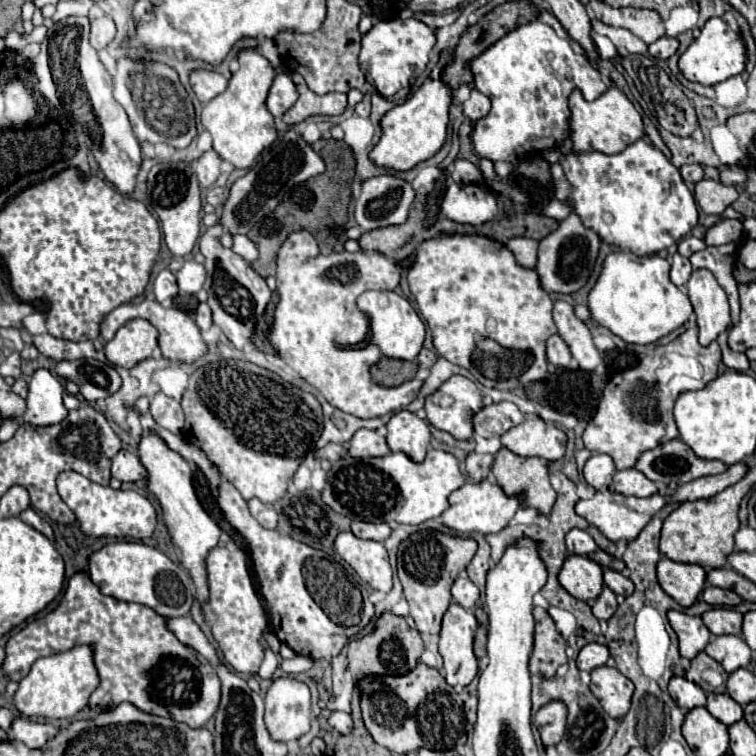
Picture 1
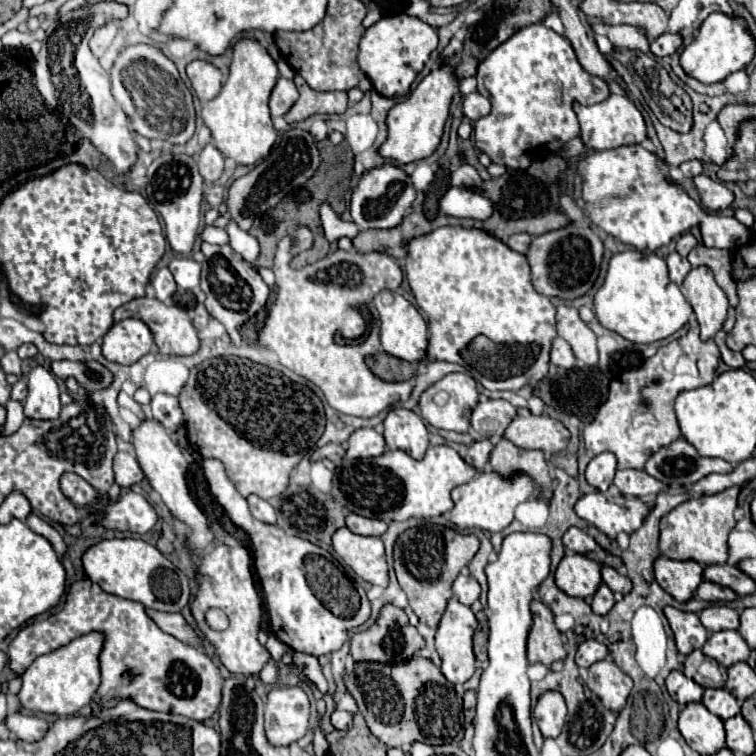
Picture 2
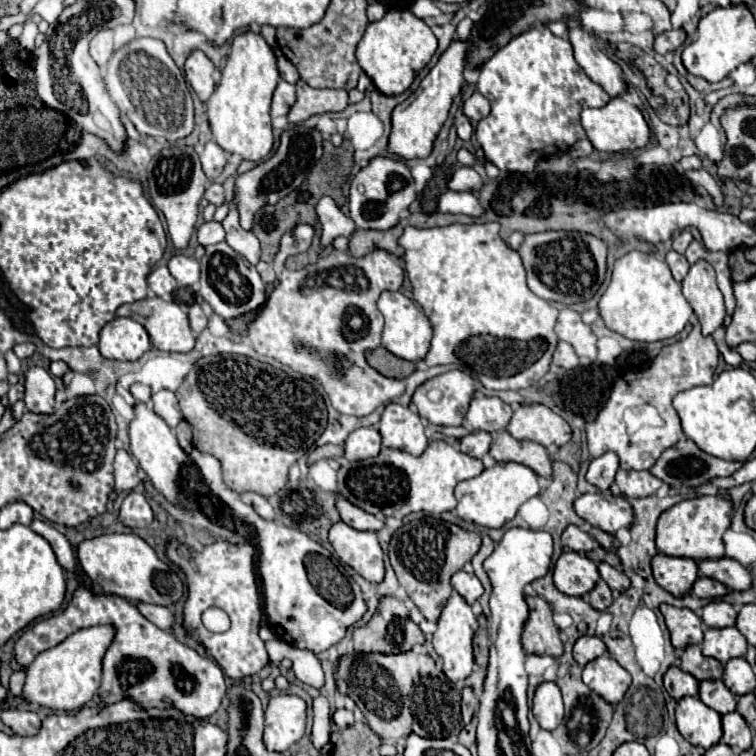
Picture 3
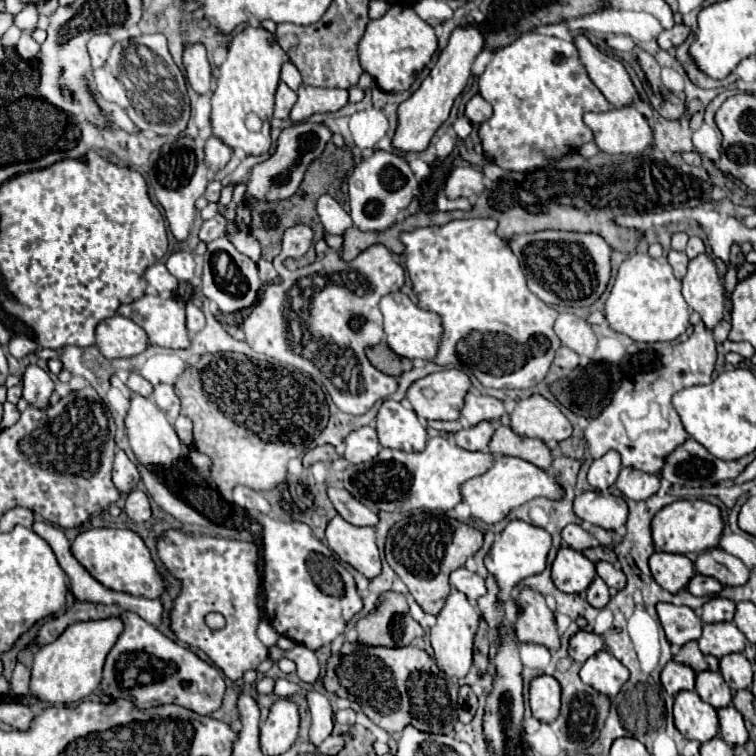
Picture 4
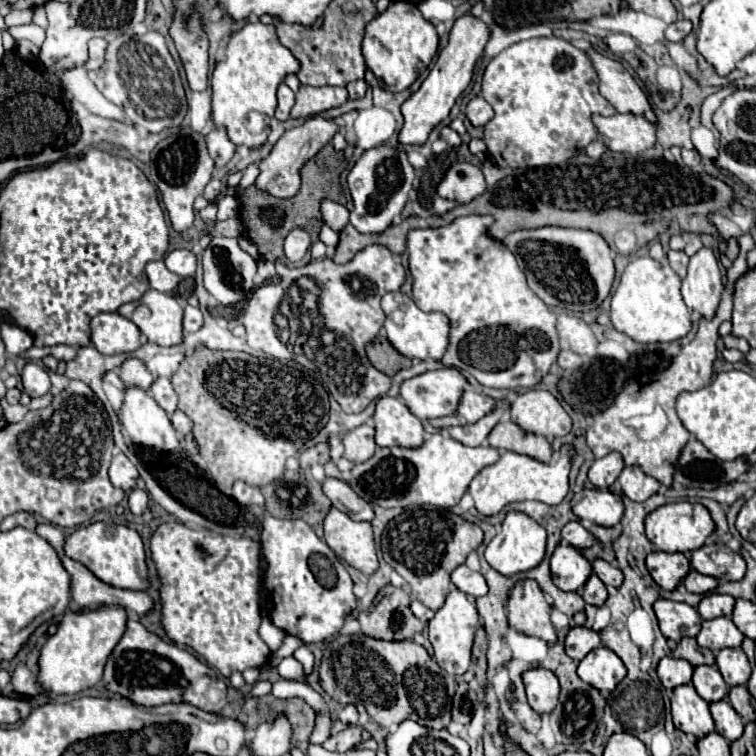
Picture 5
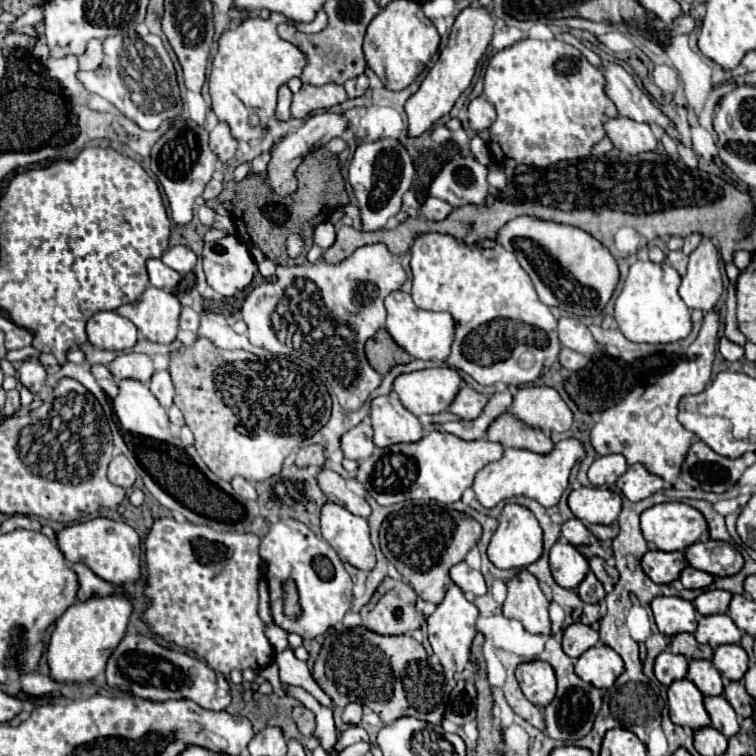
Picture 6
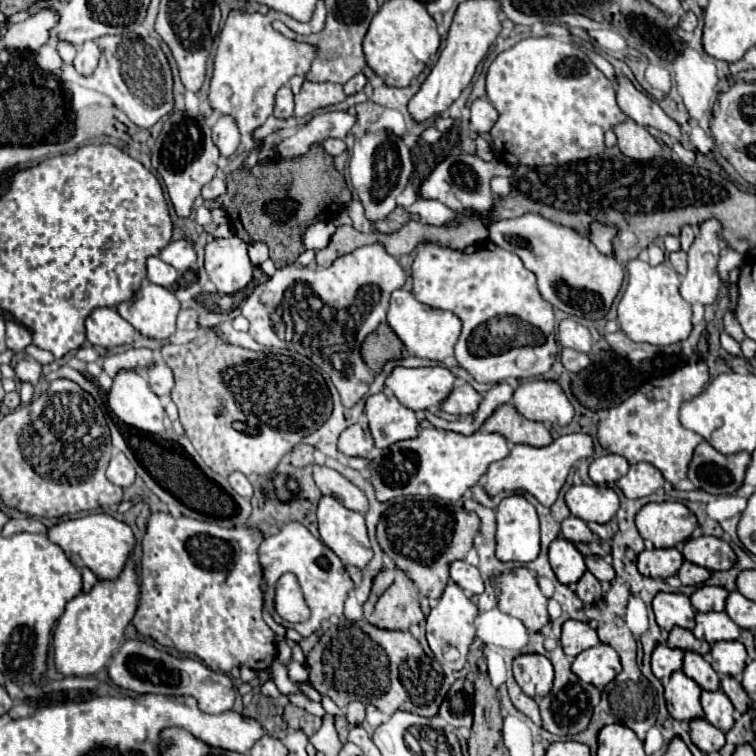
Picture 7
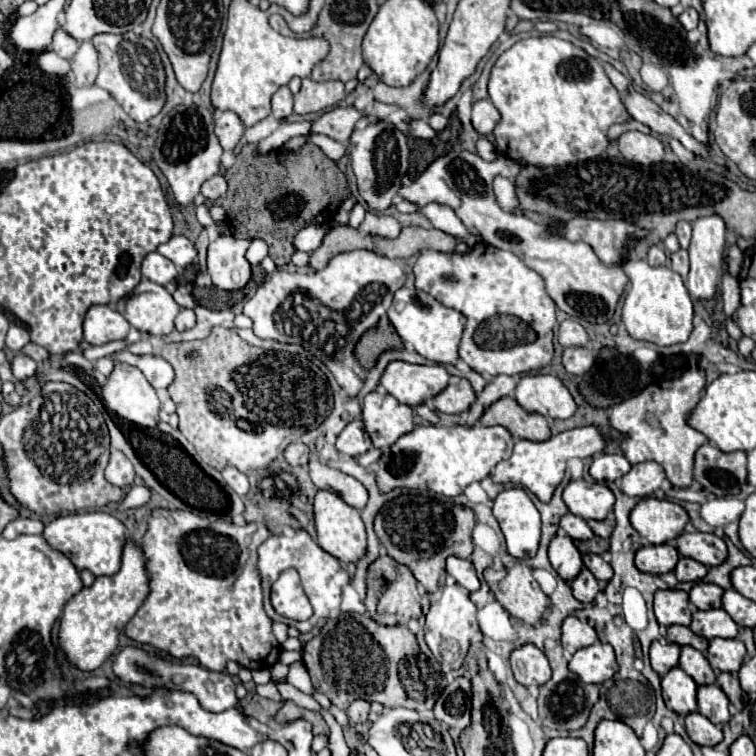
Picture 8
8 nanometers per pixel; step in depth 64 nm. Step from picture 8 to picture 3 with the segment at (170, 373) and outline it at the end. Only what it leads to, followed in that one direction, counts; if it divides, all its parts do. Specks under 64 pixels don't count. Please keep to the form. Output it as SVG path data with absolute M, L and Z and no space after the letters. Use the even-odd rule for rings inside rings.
M160 390L160 392L152 394L152 408L170 428L176 428L178 422L182 420L178 400L176 400L174 392L170 392L170 390Z

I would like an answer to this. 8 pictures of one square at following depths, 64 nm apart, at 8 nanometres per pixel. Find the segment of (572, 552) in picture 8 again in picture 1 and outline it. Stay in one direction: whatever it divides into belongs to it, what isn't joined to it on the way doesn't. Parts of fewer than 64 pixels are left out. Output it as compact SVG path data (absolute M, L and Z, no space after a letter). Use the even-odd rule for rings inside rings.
M568 556L560 574L560 584L578 600L594 600L600 596L604 582L602 582L602 566L586 556Z

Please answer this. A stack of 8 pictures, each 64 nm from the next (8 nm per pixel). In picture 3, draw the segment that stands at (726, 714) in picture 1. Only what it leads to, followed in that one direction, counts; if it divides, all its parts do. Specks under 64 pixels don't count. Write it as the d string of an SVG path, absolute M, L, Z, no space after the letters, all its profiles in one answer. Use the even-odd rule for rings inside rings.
M718 680L718 682L700 682L700 694L698 696L708 708L716 710L718 714L734 712L736 704L738 704L738 696L730 694L730 690L726 690L722 680Z

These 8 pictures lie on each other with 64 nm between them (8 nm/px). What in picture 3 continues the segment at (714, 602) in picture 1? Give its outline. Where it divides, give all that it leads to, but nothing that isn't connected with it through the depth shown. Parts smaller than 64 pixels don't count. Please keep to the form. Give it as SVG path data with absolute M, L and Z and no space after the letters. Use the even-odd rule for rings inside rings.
M698 578L698 582L692 586L692 594L696 594L698 598L722 598L726 596L730 590L726 586L722 586L720 582L714 582L712 578Z

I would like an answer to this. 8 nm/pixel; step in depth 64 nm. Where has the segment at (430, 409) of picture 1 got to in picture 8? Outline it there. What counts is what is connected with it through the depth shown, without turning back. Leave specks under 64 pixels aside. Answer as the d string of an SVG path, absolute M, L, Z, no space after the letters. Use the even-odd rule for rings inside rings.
M390 362L380 384L402 404L420 406L430 402L448 386L450 374L444 366L418 366L408 362Z

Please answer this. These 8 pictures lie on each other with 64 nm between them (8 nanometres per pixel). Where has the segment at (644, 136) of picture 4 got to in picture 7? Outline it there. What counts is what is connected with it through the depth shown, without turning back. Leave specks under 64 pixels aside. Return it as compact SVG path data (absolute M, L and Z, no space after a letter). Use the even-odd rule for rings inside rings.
M624 120L612 130L618 138L618 148L622 150L622 154L634 160L650 160L660 154L660 142L634 120Z

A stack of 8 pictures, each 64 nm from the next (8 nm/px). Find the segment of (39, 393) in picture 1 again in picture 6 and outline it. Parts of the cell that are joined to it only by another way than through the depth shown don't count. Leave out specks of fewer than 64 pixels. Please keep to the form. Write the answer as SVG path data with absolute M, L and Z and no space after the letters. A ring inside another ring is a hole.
M36 358L24 360L24 364L18 370L20 382L36 396L44 386L46 386L46 370Z

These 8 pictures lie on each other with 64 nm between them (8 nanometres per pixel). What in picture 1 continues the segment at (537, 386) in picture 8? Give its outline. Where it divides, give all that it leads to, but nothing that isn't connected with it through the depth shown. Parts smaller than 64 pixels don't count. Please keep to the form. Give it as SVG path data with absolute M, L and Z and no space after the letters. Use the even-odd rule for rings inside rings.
M528 416L526 422L502 434L500 442L504 448L522 458L538 456L548 462L554 462L564 456L566 434L540 418Z

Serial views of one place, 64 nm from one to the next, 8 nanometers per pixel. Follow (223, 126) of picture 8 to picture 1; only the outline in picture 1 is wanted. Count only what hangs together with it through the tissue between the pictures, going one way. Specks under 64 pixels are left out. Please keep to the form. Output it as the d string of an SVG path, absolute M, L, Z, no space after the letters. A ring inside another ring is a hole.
M208 150L206 154L202 154L202 158L196 160L194 172L200 182L200 188L206 190L206 188L210 188L210 184L216 182L216 178L220 176L220 164L222 164L222 160L218 158L218 154L214 154L214 150Z

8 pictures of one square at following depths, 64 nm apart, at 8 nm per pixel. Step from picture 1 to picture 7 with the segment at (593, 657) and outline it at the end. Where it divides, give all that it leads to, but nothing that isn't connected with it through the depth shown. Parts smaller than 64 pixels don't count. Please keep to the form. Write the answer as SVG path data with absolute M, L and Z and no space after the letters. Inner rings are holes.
M568 620L562 626L562 646L564 646L566 656L574 658L580 652L584 652L584 650L588 650L588 648L592 648L596 644L600 644L598 634L588 624L578 622L578 620Z

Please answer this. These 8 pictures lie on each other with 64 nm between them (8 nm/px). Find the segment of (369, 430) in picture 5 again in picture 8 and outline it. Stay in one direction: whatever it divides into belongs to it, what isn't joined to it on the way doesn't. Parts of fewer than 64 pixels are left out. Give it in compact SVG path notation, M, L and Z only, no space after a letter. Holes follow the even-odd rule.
M354 420L350 422L338 436L336 440L336 450L346 454L346 456L360 456L364 452L368 452L370 444L366 440L366 432L364 432L364 424L362 420Z

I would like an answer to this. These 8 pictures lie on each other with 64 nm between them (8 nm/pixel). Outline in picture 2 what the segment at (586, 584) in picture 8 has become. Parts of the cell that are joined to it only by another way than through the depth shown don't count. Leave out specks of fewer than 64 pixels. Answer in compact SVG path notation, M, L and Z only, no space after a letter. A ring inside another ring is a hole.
M602 584L598 588L598 592L592 596L592 610L598 616L606 616L612 610L614 604L616 604L614 602L614 594L612 594L612 590L606 584Z

